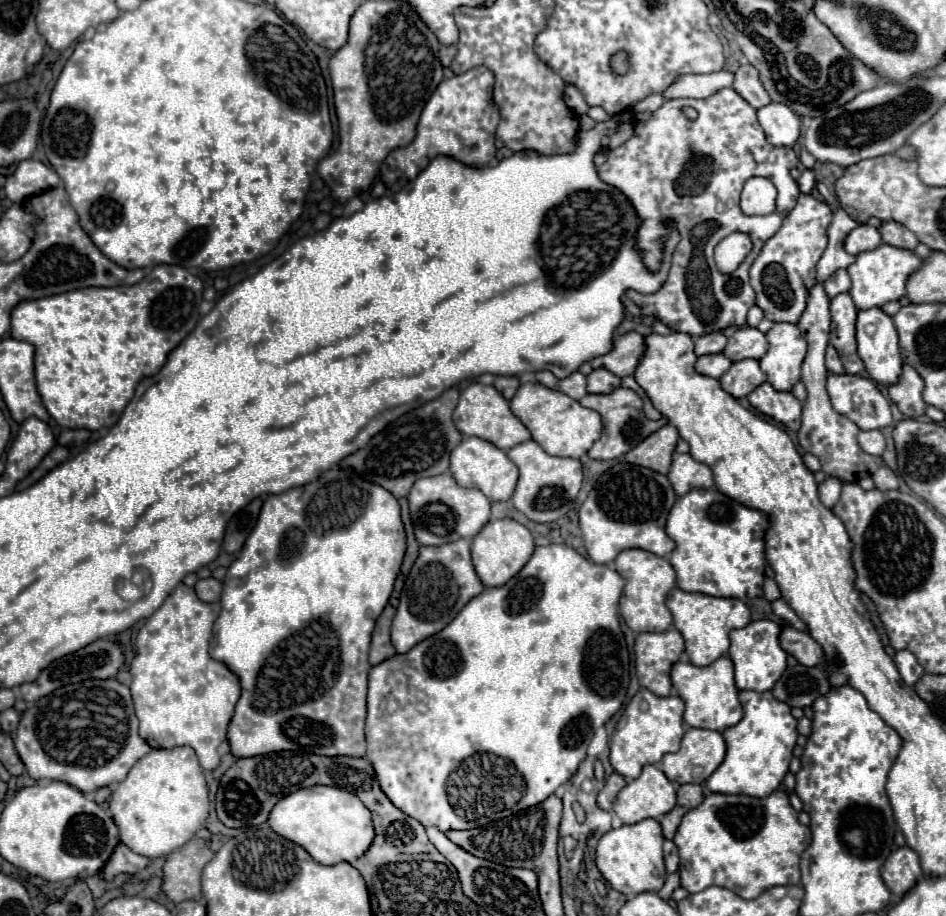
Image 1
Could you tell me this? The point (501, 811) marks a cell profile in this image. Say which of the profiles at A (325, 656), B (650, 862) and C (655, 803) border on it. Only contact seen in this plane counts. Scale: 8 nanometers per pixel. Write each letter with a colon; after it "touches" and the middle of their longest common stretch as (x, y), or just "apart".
A: touches (366, 711)
B: apart
C: apart

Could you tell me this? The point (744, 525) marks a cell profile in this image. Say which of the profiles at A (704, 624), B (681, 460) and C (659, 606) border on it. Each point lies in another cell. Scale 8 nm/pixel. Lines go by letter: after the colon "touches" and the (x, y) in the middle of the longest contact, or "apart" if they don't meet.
A: touches (709, 594)
B: touches (696, 488)
C: touches (673, 570)

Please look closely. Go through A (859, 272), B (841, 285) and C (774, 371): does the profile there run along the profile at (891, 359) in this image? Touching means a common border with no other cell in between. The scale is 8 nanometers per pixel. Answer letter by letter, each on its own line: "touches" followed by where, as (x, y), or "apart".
A: touches (871, 307)
B: apart
C: apart

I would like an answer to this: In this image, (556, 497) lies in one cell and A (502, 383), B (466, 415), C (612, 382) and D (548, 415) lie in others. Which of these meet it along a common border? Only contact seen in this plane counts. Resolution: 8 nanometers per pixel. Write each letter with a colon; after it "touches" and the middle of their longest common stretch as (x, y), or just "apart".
A: apart
B: touches (517, 443)
C: apart
D: touches (551, 454)

